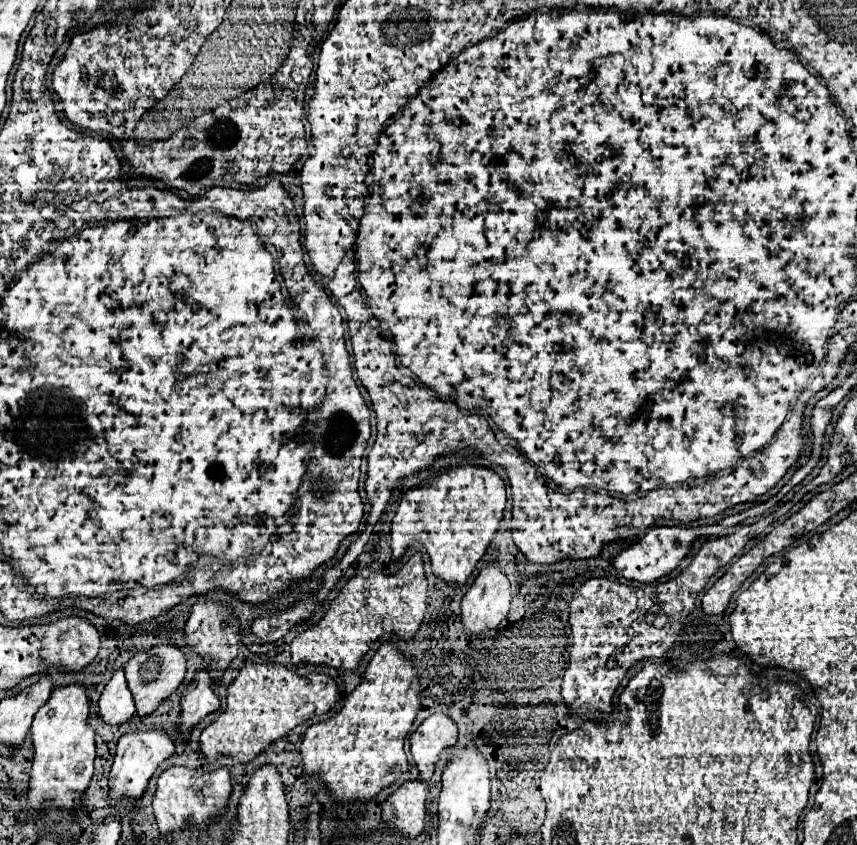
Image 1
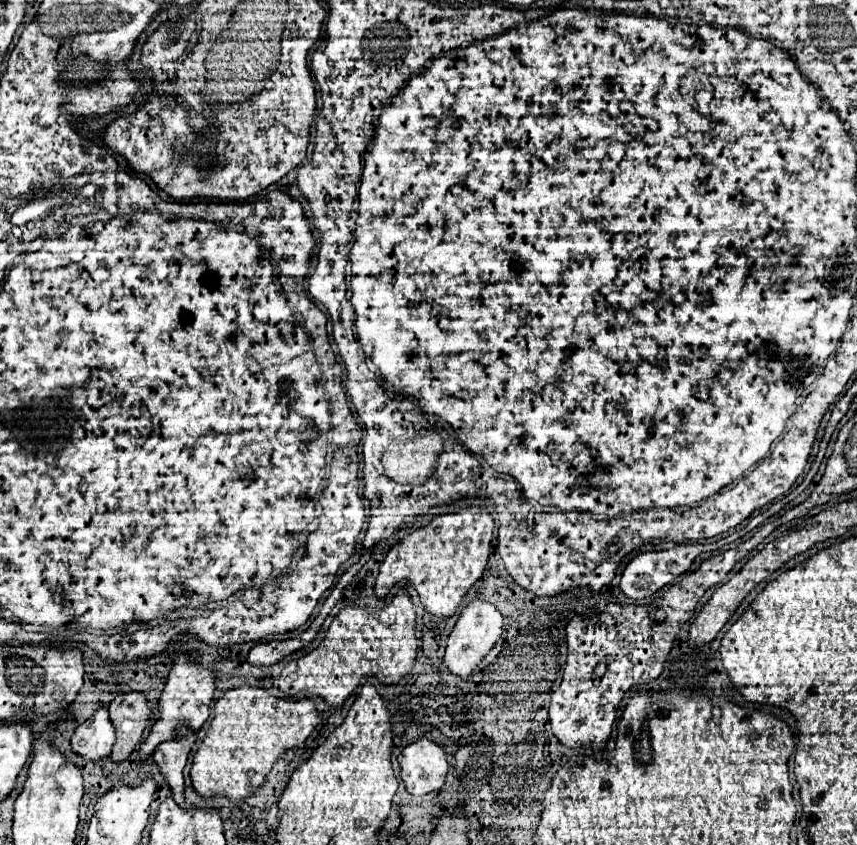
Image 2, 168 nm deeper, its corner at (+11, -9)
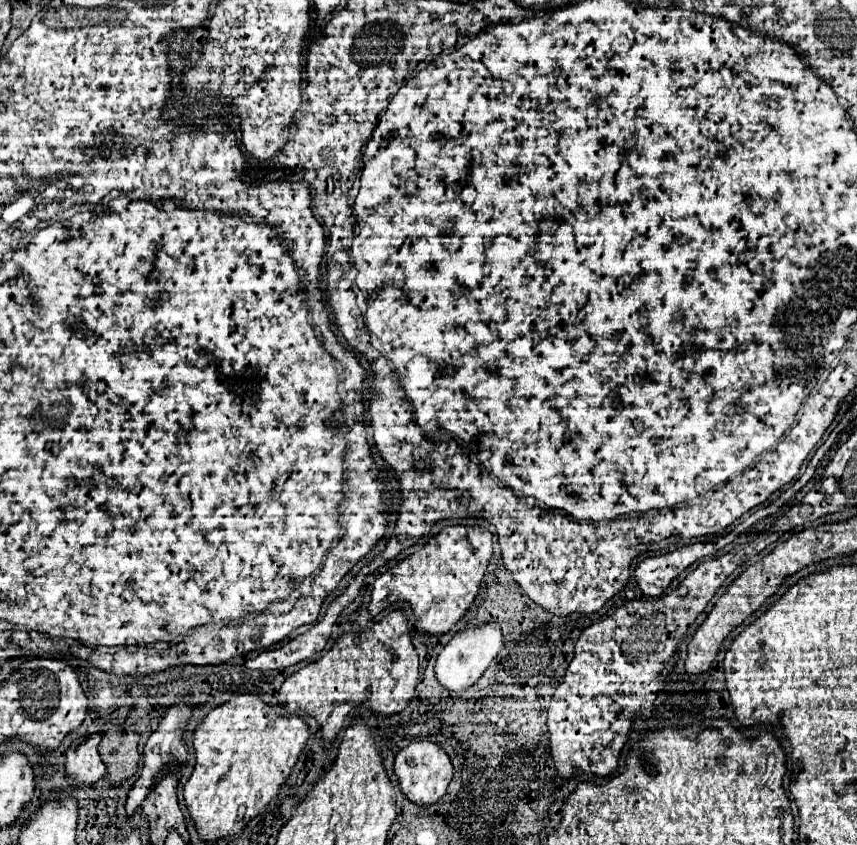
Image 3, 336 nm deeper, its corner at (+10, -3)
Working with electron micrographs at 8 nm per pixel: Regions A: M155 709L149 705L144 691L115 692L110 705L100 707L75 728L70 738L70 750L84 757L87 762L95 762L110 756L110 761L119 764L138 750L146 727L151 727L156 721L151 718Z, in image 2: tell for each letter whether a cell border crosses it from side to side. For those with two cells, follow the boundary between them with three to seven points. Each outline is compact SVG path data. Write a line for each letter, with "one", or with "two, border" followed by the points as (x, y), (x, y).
A: two, border (108, 705), (108, 716), (115, 731), (115, 740), (112, 744), (110, 755)

